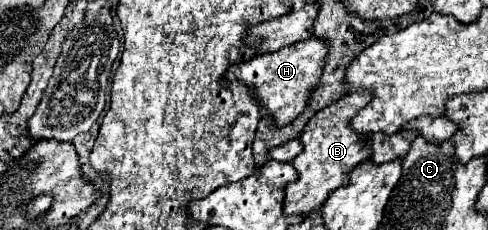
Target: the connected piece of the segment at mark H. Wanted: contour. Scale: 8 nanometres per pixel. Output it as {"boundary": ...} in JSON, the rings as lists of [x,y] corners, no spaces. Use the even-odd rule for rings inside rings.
{"boundary":[[[312,36],[304,42],[296,42],[288,48],[280,48],[276,52],[264,52],[254,56],[252,60],[234,64],[228,70],[228,80],[240,78],[244,80],[252,92],[258,104],[270,112],[278,126],[284,126],[298,118],[308,104],[308,98],[312,98],[312,90],[320,84],[320,70],[324,68],[324,56],[328,54],[328,46],[324,40]]]}

